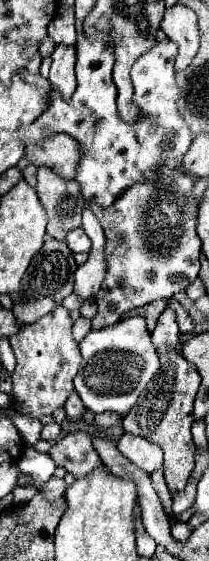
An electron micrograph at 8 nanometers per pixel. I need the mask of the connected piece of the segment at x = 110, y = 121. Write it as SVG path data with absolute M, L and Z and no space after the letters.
M106 18L100 20L98 24L98 34L96 38L88 38L84 36L84 40L76 42L76 50L78 50L78 58L76 58L76 92L72 94L70 100L64 100L60 96L60 92L52 86L50 92L50 106L28 126L22 130L20 140L28 146L28 144L38 144L40 140L48 138L50 134L58 134L64 132L68 136L72 136L74 140L78 140L80 144L80 164L78 164L78 174L76 180L80 182L82 194L86 202L96 202L100 206L110 206L130 184L134 182L144 182L144 180L158 180L158 166L160 164L168 164L180 172L184 172L182 168L182 158L186 154L186 150L190 148L192 136L190 136L190 128L184 124L184 118L178 112L176 106L176 96L178 96L178 88L174 82L174 58L176 58L176 44L168 42L158 42L152 50L148 50L144 56L140 56L134 62L132 68L132 82L134 82L134 104L138 106L142 118L134 124L124 122L118 116L116 110L116 86L112 80L112 62L114 62L114 52L112 52L112 40L108 38L110 32L110 22Z

